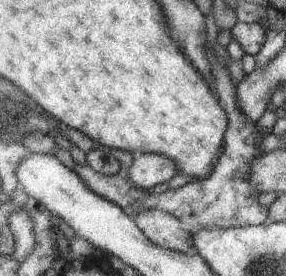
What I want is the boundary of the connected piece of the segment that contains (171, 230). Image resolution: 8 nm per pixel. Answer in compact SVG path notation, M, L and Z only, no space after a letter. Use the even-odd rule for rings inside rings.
M142 210L132 219L136 227L155 246L182 254L194 252L190 233L172 216L160 210Z

